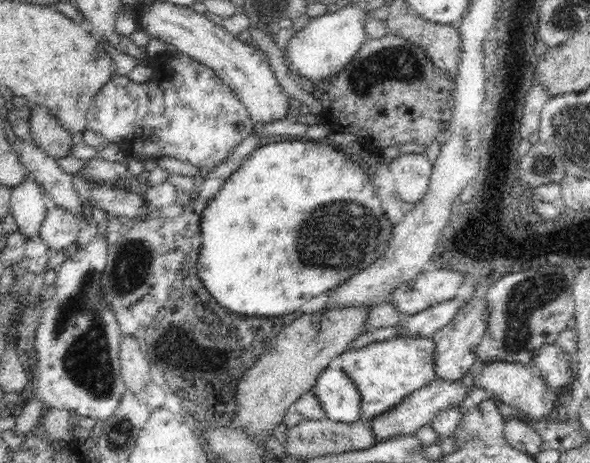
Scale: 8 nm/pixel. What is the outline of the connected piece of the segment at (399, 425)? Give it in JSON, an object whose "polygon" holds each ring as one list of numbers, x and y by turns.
{"polygon":[[460,379,458,381,432,380,424,387,413,391,393,408,368,421,374,437,378,442,382,442,388,438,413,435,418,428,430,424,438,413,458,405,468,395,468,390,469,388]]}

